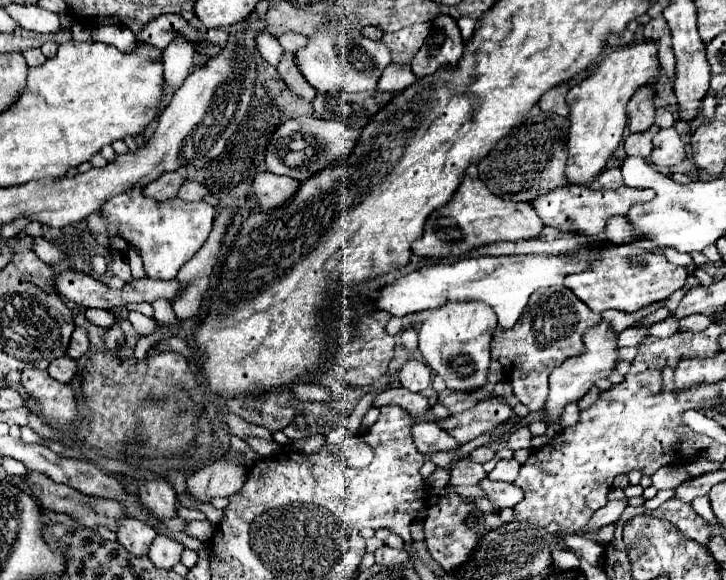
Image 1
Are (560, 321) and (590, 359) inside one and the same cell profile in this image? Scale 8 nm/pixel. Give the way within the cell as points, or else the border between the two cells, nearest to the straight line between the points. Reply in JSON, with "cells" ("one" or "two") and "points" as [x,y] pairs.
{"cells":"two","points":[[559,364],[562,364],[567,358],[582,354],[585,351],[583,340],[585,332],[589,328],[594,328],[598,325]]}

